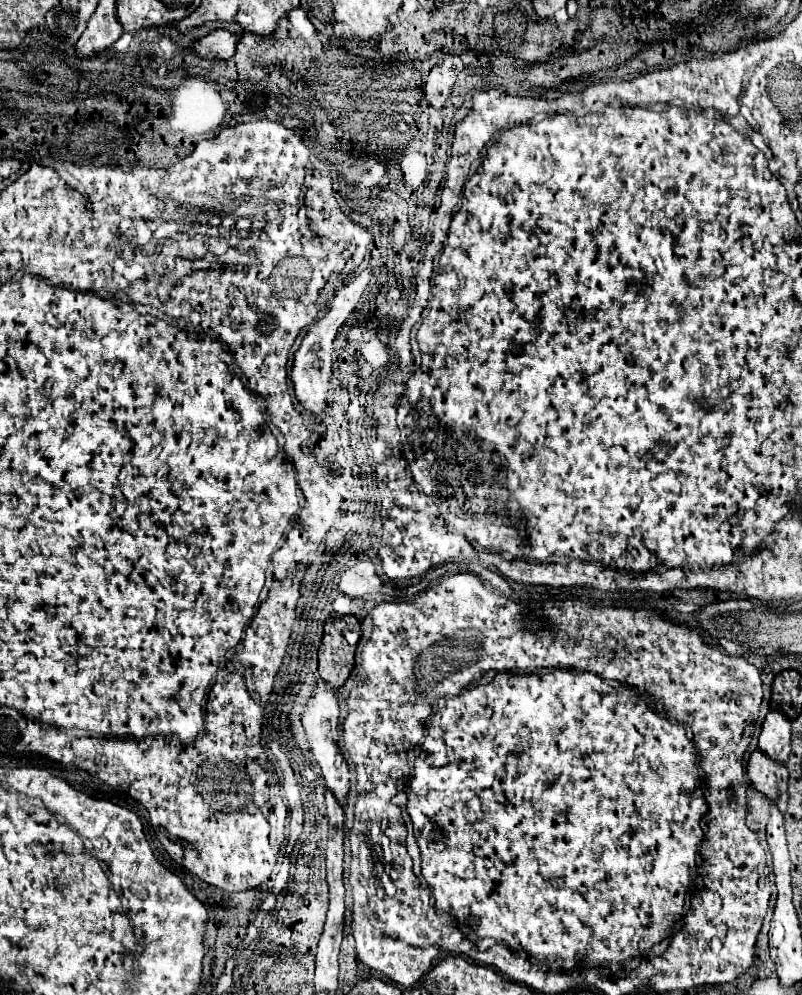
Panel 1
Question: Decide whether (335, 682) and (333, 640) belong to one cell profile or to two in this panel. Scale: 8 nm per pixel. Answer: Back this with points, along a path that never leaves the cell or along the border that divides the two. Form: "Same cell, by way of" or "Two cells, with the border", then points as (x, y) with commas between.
Same cell, by way of (328, 661)

